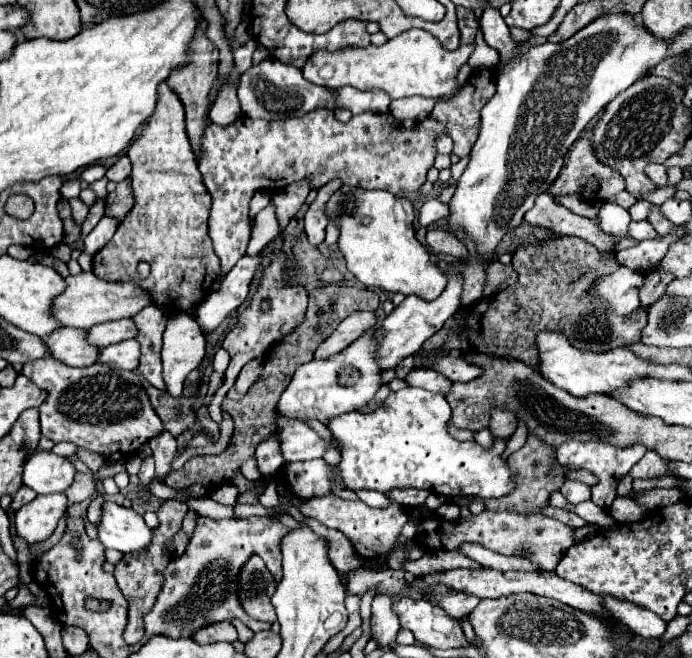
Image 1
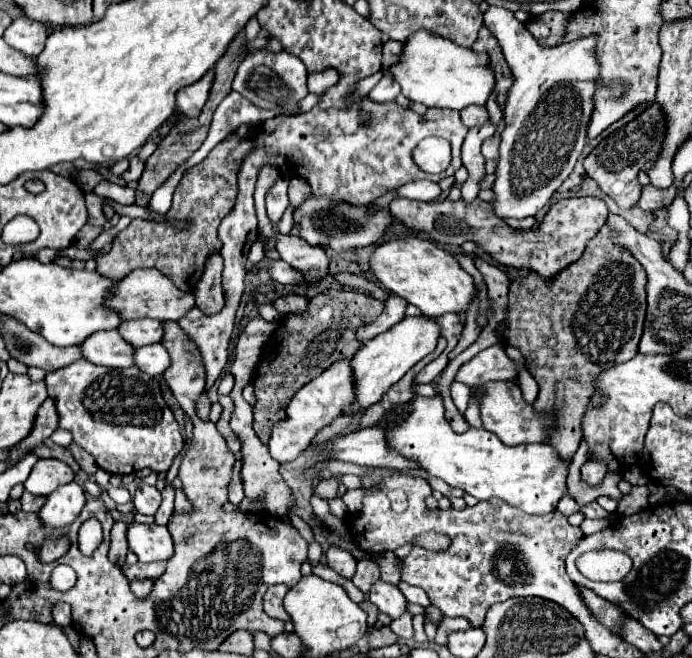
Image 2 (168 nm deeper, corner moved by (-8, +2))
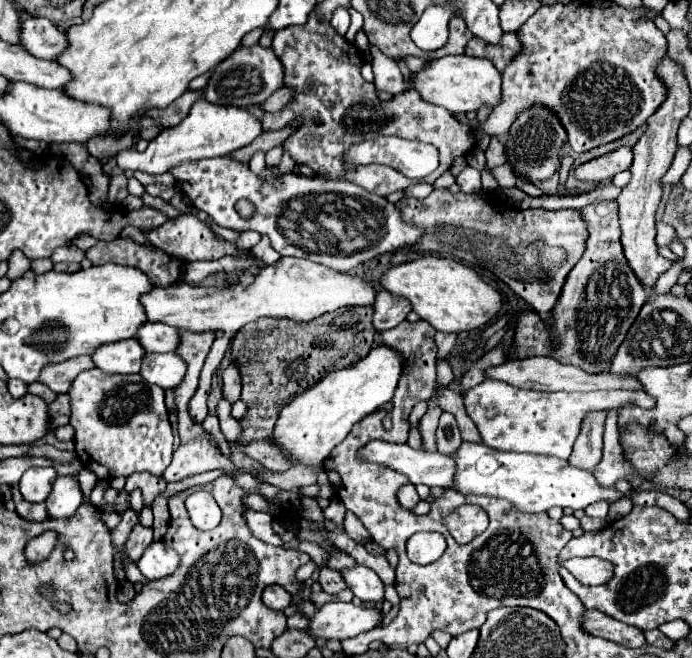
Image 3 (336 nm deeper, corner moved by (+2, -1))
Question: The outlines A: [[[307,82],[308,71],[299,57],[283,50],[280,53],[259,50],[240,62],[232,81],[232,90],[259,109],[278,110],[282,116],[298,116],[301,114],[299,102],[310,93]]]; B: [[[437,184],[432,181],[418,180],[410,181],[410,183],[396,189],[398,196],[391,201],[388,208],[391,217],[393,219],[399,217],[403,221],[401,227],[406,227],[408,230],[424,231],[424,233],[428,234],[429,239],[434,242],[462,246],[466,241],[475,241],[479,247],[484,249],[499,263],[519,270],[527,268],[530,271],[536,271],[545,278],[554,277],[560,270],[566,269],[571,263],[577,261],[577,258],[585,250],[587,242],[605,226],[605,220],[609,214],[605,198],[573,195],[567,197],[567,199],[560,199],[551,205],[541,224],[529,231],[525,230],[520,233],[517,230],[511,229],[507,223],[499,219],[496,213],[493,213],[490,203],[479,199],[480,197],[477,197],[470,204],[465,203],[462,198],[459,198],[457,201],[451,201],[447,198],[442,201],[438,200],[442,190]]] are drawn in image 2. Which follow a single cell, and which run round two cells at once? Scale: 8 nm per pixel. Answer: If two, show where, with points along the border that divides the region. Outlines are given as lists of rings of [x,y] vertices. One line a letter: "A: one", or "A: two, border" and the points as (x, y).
A: one
B: two, border (397, 196), (424, 201), (437, 200)

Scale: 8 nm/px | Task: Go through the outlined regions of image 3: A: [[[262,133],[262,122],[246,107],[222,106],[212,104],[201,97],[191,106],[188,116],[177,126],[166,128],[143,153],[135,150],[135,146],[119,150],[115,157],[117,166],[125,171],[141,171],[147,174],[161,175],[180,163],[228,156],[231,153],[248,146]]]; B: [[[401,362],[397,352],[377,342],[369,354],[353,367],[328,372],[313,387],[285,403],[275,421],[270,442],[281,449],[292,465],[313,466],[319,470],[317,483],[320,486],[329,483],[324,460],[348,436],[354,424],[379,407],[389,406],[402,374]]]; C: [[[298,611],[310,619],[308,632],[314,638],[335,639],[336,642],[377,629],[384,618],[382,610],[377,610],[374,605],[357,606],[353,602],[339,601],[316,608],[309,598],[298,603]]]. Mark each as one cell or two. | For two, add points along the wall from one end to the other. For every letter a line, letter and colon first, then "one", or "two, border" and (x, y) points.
A: one
B: one
C: one

